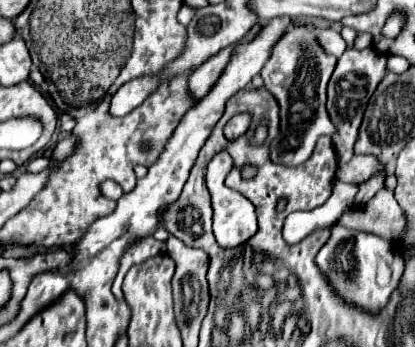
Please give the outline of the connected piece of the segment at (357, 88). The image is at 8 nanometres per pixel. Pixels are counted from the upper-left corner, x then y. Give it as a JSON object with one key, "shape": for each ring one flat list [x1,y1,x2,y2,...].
{"shape":[[368,47,364,51,346,49,338,59,336,69,328,81,328,101,326,101,328,115,336,125,336,137,332,137,332,145,337,154,337,169,344,167,346,163,350,163,352,157,355,157,354,144,358,137,358,127,362,123,364,109,384,75,386,75,386,55,376,53,374,47]]}

